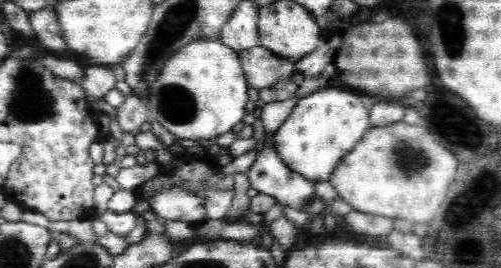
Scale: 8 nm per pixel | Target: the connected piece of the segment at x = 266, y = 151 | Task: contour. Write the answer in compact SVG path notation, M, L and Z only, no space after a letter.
M264 135L263 146L246 172L250 187L259 193L272 195L276 202L295 209L316 200L315 184L284 163L274 147L272 135Z

